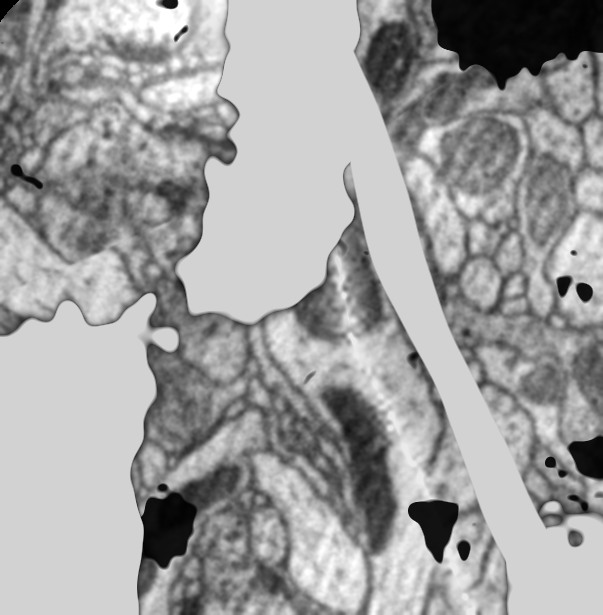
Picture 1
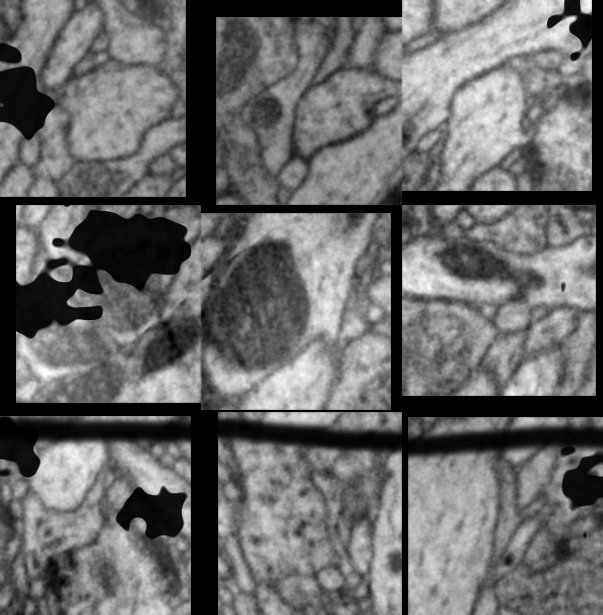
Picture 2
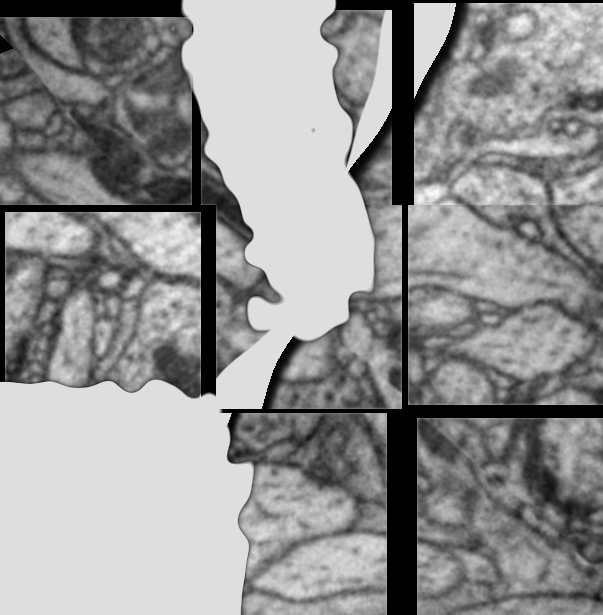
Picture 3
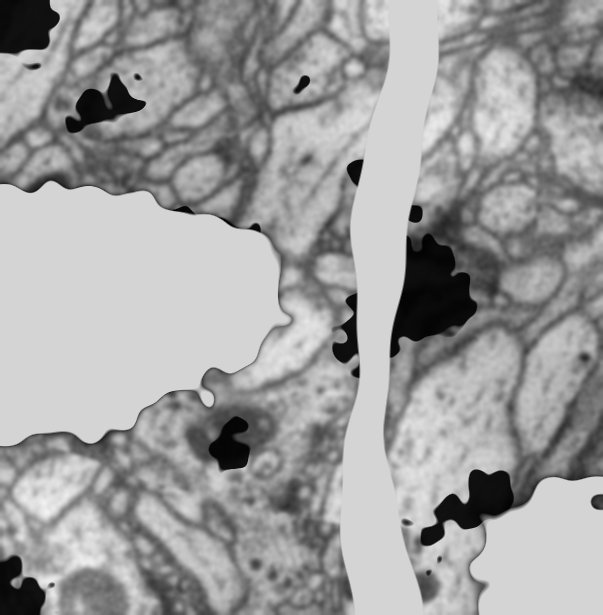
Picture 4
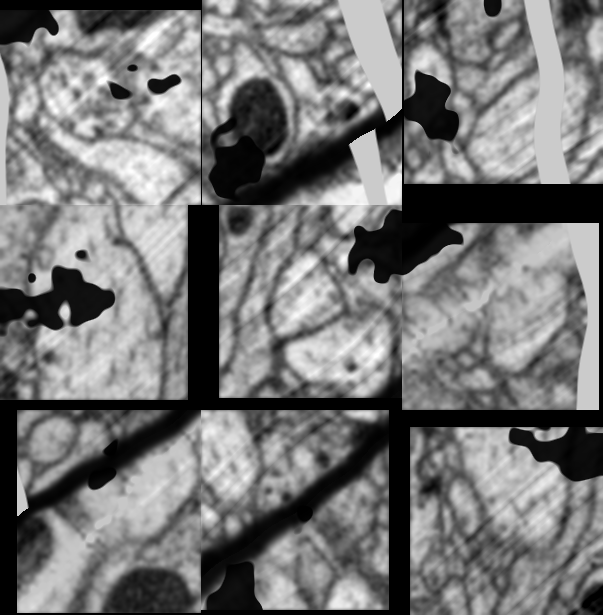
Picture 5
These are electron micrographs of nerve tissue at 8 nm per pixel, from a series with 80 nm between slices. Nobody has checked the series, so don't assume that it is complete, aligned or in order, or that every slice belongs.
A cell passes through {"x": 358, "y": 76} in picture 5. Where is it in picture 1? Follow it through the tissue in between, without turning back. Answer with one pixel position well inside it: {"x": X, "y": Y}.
{"x": 481, "y": 238}

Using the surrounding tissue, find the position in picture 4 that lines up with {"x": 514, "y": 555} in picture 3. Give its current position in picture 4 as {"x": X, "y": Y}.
{"x": 592, "y": 282}

